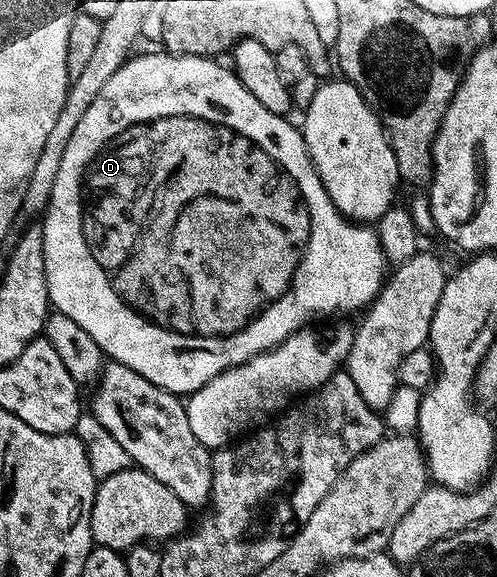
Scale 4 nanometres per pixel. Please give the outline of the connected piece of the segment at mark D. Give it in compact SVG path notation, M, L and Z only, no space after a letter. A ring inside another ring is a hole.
M166 51L158 52L143 53L140 55L139 61L137 59L138 56L132 55L128 57L126 63L111 76L109 83L105 83L105 87L101 87L100 93L97 94L97 99L93 99L93 104L89 107L89 111L85 111L85 115L81 118L81 123L77 123L77 127L73 130L73 135L69 138L69 144L65 147L65 155L61 155L61 167L57 170L57 179L59 181L53 183L51 203L47 205L46 214L41 221L43 238L45 239L45 275L47 276L47 295L50 304L58 312L69 315L69 319L76 321L84 331L89 331L89 335L93 335L97 347L101 347L110 360L137 371L137 375L145 375L145 379L154 381L157 387L169 389L176 395L190 395L196 393L201 387L205 387L214 377L221 375L226 369L232 369L235 365L240 365L249 359L253 359L258 353L263 353L267 349L273 349L275 346L280 345L284 337L293 335L300 327L306 326L310 322L307 320L314 313L357 312L356 314L358 314L360 311L366 310L385 284L385 278L389 273L389 262L387 254L384 253L379 242L378 232L370 224L359 223L359 233L335 233L335 225L345 224L348 218L339 213L337 207L331 204L329 195L313 167L313 159L309 155L302 132L296 126L294 129L287 122L287 119L282 120L280 116L270 116L271 114L268 110L265 107L261 107L261 103L257 103L257 99L253 99L253 95L249 95L249 91L245 91L245 87L238 81L234 72L228 66L226 69L225 66L218 65L220 63L218 60L209 57L177 55ZM303 261L307 265L312 265L315 268L315 273L303 273L300 277L295 277L295 272L302 267Z

